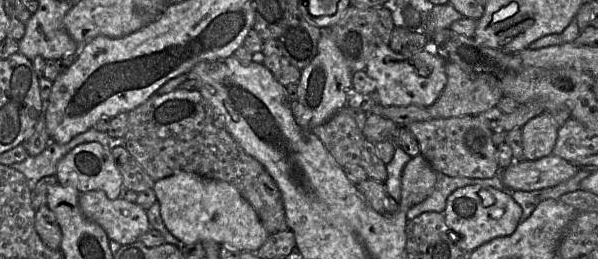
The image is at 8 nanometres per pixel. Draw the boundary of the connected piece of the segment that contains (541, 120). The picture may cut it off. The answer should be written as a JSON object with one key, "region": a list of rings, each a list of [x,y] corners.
{"region":[[[542,112],[530,119],[521,128],[524,158],[537,160],[551,155],[556,144],[558,128],[550,113]]]}

